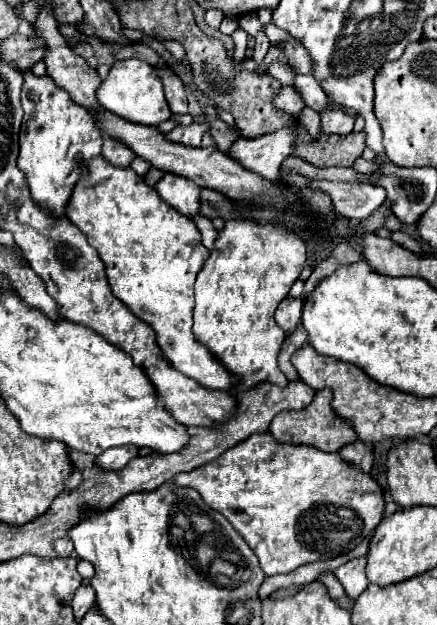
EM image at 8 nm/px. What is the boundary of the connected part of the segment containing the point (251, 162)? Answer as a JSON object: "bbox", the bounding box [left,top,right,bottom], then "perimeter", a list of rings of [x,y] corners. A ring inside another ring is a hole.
{"bbox":[228,128,294,180],"perimeter":[[[282,128],[274,134],[258,136],[252,140],[240,138],[230,146],[228,154],[250,172],[268,180],[278,180],[278,168],[282,160],[292,154],[292,144],[294,134],[288,128]]]}

